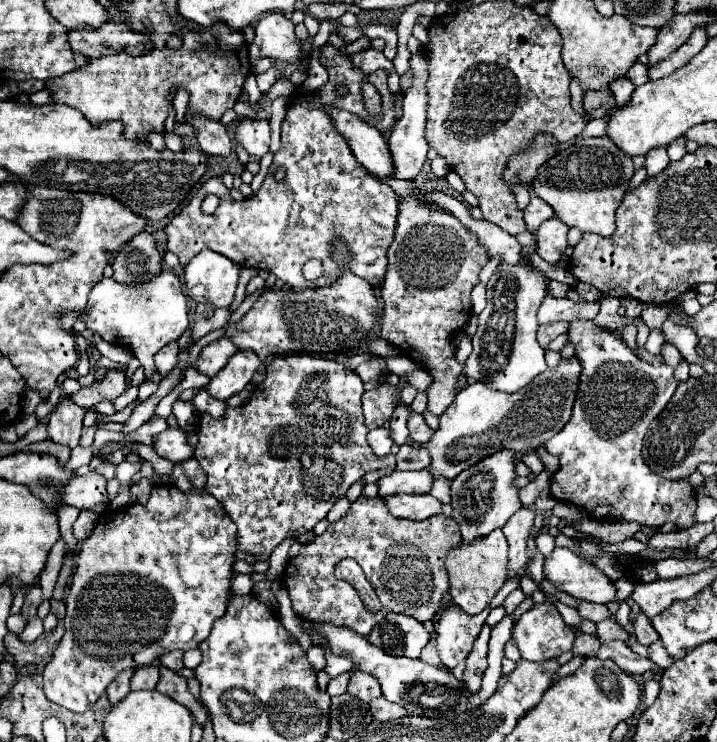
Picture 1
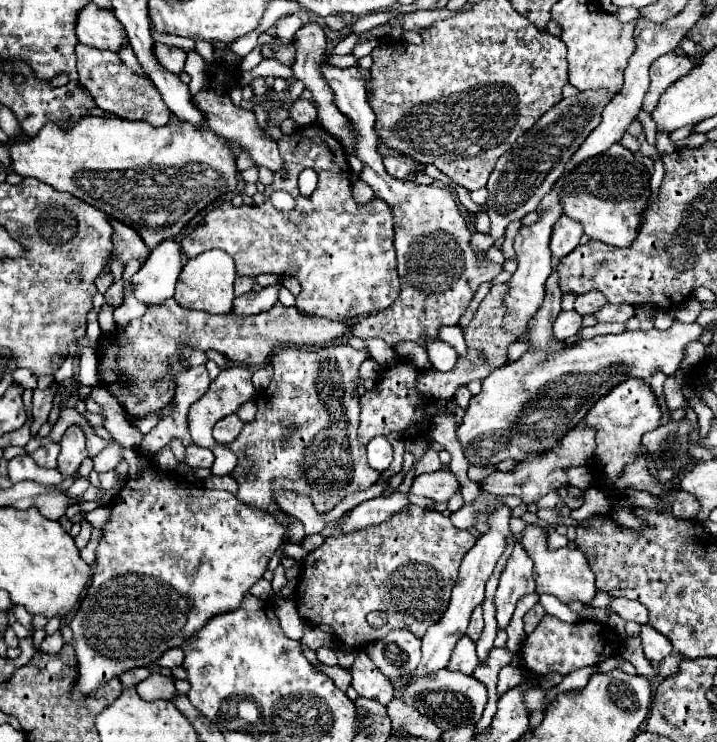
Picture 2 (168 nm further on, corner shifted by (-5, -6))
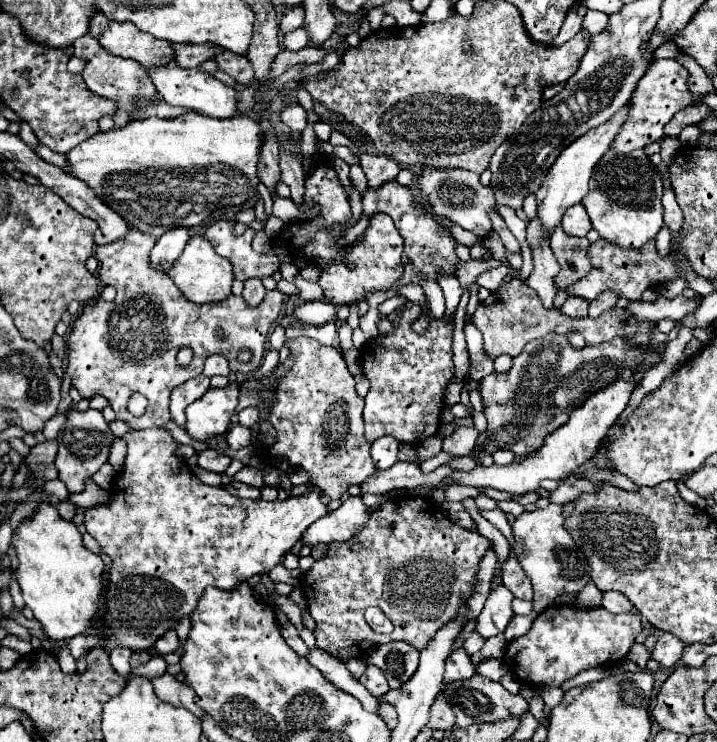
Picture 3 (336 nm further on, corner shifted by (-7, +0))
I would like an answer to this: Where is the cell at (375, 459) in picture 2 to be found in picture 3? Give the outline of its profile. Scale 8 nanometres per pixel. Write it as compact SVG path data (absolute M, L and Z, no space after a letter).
M393 436L377 438L377 440L371 444L373 464L375 464L379 470L391 468L391 466L397 462L397 448L399 448L399 442L397 442Z

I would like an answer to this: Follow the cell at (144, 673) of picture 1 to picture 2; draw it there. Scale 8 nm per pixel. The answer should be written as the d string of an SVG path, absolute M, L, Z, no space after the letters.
M153 672L149 678L137 684L137 692L143 700L173 700L179 692L175 690L173 678Z

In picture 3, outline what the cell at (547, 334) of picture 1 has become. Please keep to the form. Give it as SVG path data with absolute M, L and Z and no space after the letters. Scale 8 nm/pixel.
M569 296L567 302L561 306L561 314L569 316L569 318L585 318L587 316L587 308L589 308L589 302L585 298Z

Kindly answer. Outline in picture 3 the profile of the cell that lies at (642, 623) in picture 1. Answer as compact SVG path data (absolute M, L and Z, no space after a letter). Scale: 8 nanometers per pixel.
M663 632L663 634L657 638L657 644L655 644L655 648L653 648L653 656L651 656L651 658L657 660L659 664L663 664L665 668L671 668L671 666L675 666L677 660L681 658L683 648L685 648L685 644L681 644L675 636Z

